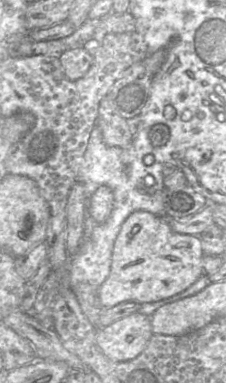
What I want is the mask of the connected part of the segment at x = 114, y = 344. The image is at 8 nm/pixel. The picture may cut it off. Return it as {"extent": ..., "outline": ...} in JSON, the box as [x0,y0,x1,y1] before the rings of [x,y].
{"extent":[96,312,153,362],"outline":[[[135,312],[102,328],[97,328],[96,344],[110,360],[124,362],[136,358],[153,336],[150,317]]]}

